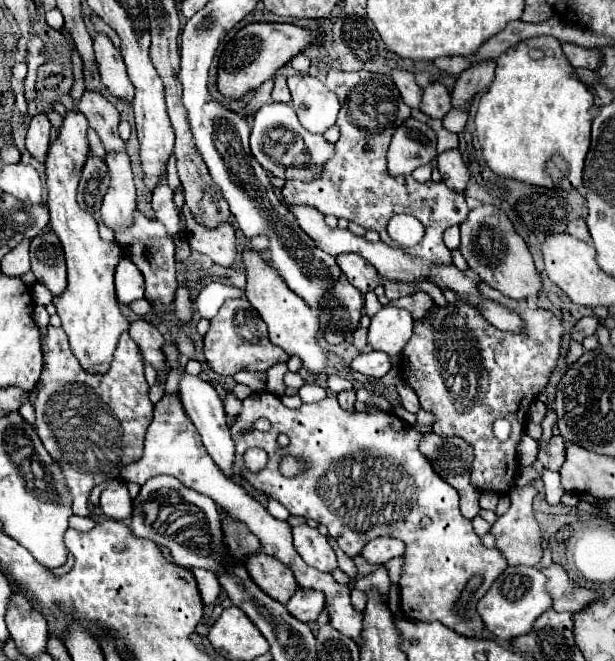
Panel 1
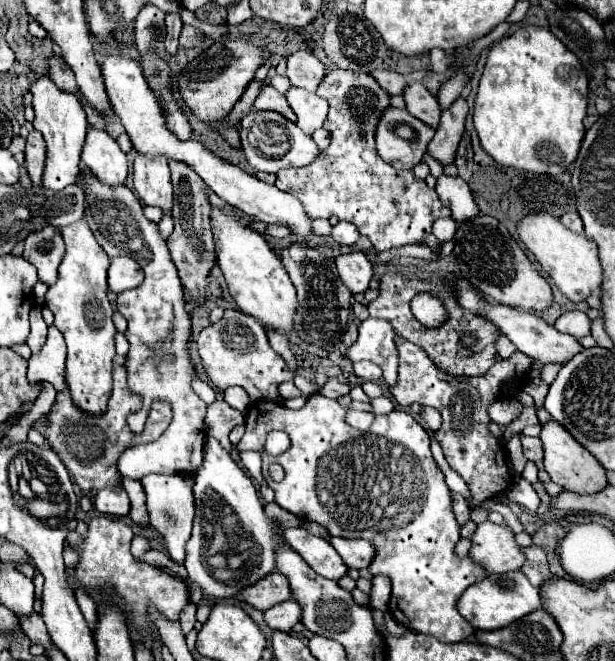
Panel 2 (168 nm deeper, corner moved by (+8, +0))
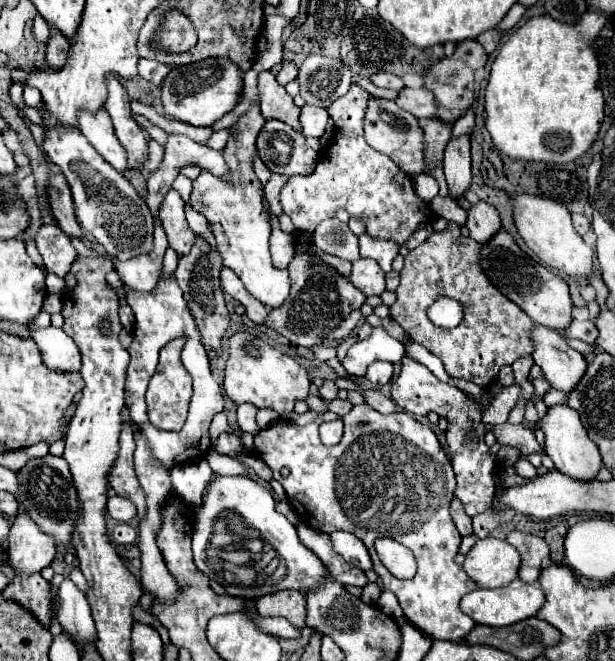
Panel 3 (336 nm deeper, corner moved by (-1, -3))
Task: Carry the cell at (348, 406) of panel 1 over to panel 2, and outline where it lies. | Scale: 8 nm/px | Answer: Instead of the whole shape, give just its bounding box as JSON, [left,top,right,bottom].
[320,378,350,398]

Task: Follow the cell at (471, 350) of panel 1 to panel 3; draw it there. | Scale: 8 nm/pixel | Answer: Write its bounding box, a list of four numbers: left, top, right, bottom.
[391,355,497,517]

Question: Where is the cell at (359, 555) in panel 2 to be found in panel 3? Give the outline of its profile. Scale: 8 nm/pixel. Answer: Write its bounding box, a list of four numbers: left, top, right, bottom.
[331,531,371,571]

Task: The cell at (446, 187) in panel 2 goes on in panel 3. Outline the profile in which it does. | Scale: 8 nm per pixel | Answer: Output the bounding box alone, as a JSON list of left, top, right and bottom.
[465,201,501,243]

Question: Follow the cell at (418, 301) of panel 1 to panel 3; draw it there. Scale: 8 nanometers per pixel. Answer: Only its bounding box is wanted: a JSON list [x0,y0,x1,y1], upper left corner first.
[389,221,533,389]

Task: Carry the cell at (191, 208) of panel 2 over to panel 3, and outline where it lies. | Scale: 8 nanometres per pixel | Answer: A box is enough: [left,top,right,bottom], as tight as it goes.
[175,235,229,353]

